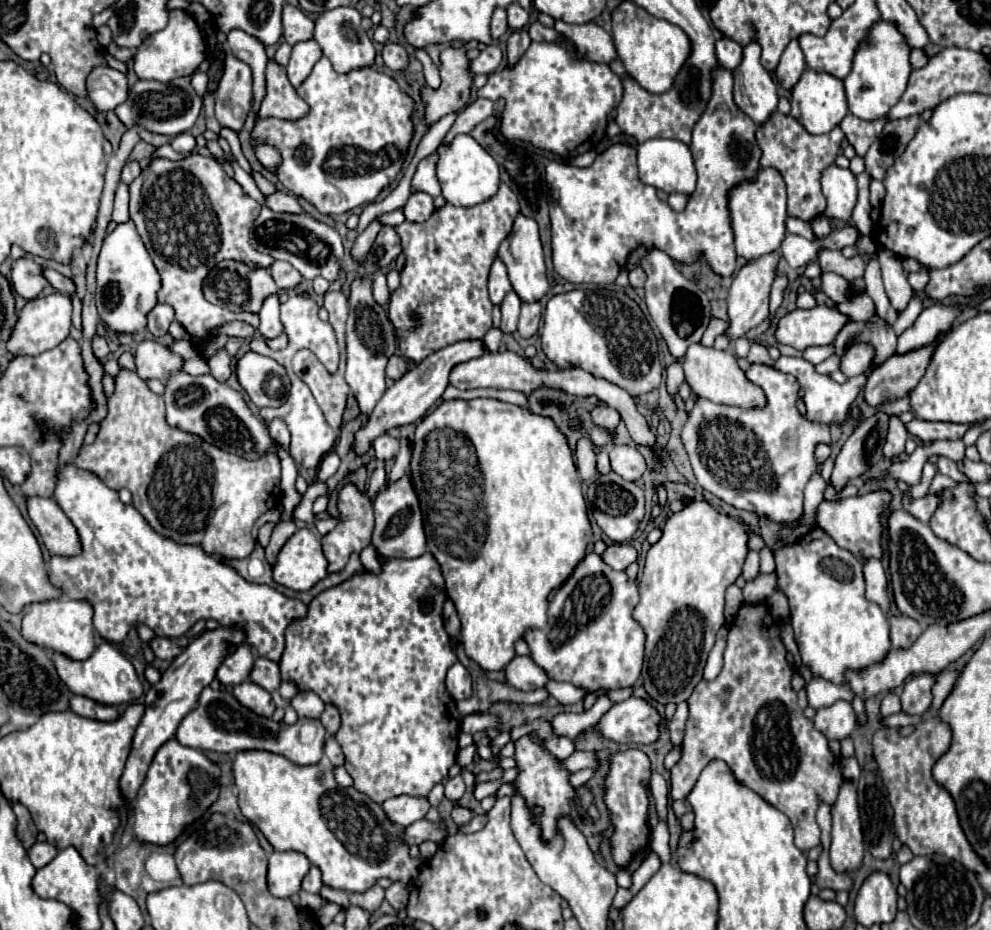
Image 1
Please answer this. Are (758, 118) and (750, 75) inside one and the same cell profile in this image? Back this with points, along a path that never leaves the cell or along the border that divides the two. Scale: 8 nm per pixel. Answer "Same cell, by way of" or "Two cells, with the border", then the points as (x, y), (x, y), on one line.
Same cell, by way of (761, 110)

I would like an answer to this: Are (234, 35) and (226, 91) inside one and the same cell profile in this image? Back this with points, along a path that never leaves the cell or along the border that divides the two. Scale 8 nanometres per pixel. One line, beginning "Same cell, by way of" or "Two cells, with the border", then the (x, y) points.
Two cells, with the border (227, 52), (233, 53), (239, 60), (243, 60), (243, 62), (246, 62), (251, 67), (253, 75), (252, 112)

